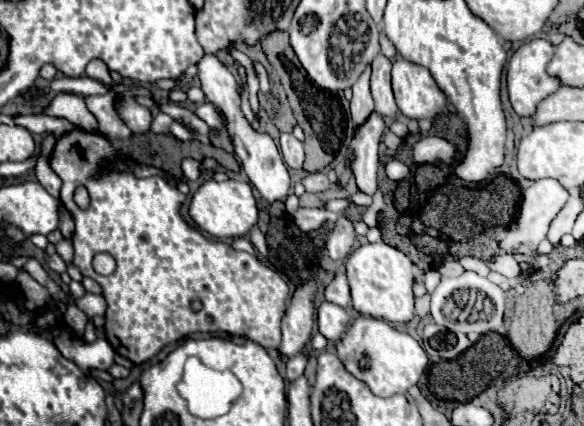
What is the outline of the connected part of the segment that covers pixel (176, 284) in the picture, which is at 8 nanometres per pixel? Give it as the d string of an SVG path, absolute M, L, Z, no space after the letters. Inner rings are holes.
M84 130L64 134L56 142L50 158L52 170L64 182L60 200L70 210L76 222L76 230L72 236L74 266L82 272L82 276L96 280L102 288L102 296L108 302L104 330L112 348L134 364L148 362L164 346L176 342L186 334L228 332L234 336L244 336L264 348L278 348L282 342L280 320L286 312L288 298L288 284L282 280L280 272L260 264L260 260L254 254L240 252L224 242L208 240L196 228L190 228L180 216L180 206L186 201L187 196L166 180L158 176L136 178L132 174L124 174L108 166L125 158L108 144L104 136L90 134ZM98 172L102 174L102 178L94 180L92 176ZM82 182L90 194L90 206L86 210L78 208L78 204L72 198L74 190L82 186ZM98 252L108 252L114 256L118 266L112 276L100 276L94 270L90 270L90 258ZM194 298L202 300L202 310L198 314L190 308L190 300Z

